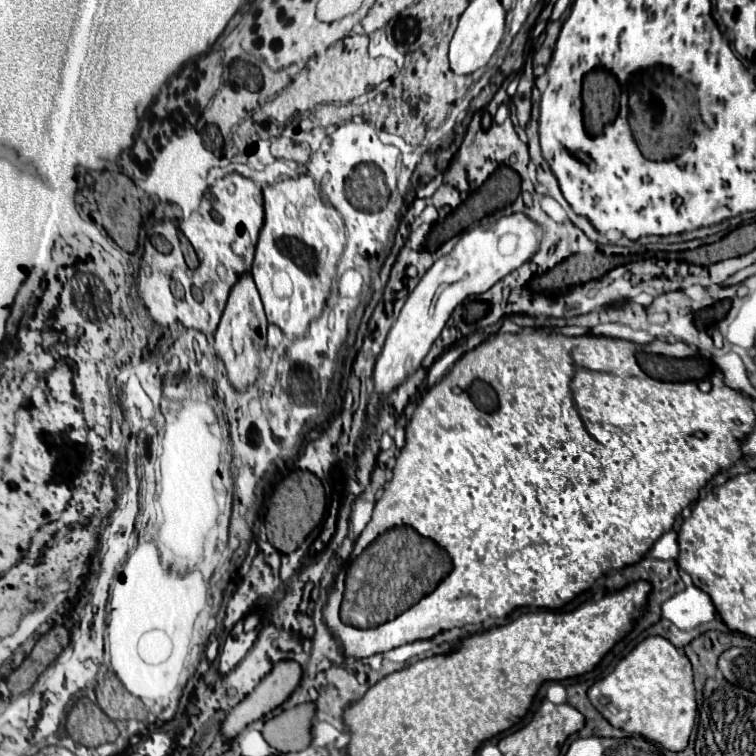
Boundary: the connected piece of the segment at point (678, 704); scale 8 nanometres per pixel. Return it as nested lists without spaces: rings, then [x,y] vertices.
[[[648,637],[628,653],[616,669],[588,691],[594,707],[614,727],[660,743],[669,751],[684,751],[696,719],[696,691],[692,665],[686,655],[664,637]]]

